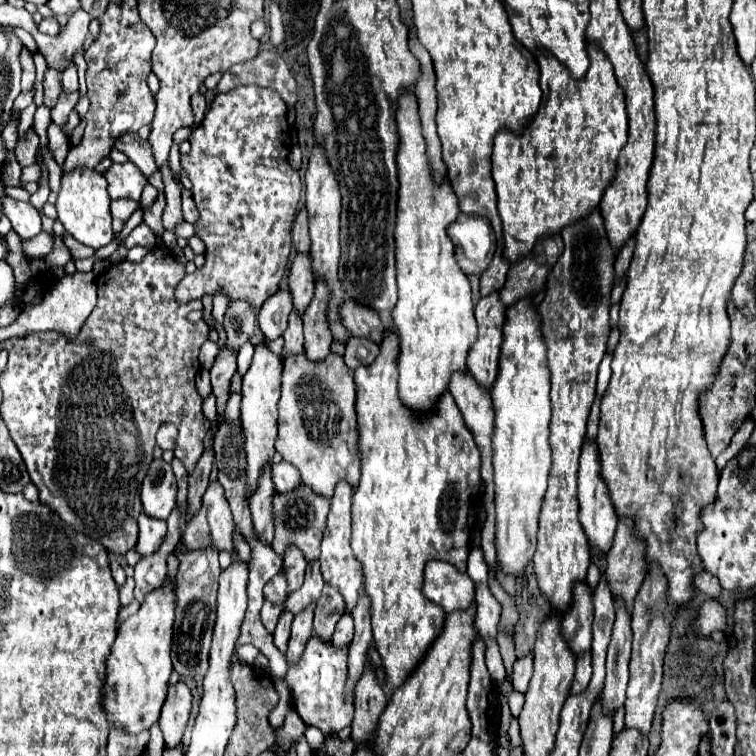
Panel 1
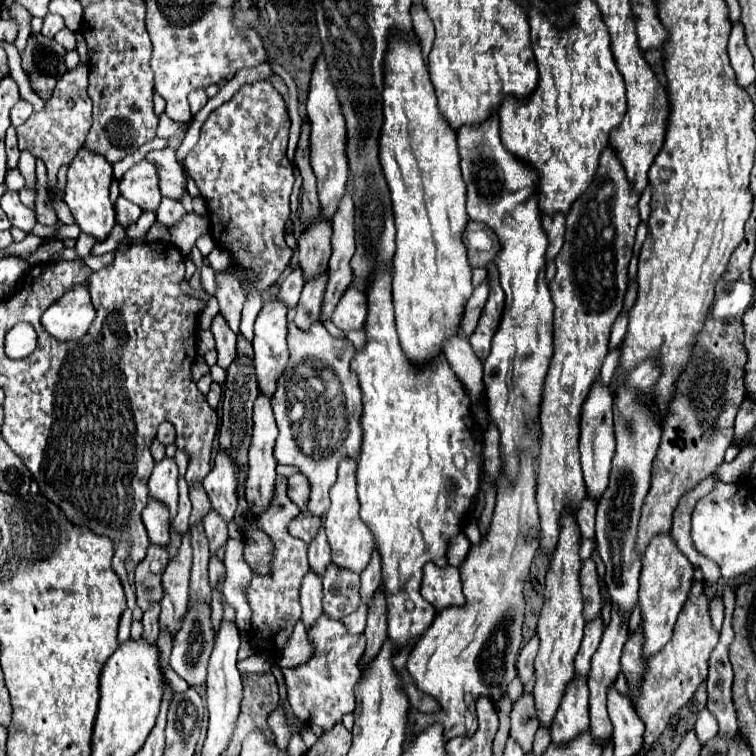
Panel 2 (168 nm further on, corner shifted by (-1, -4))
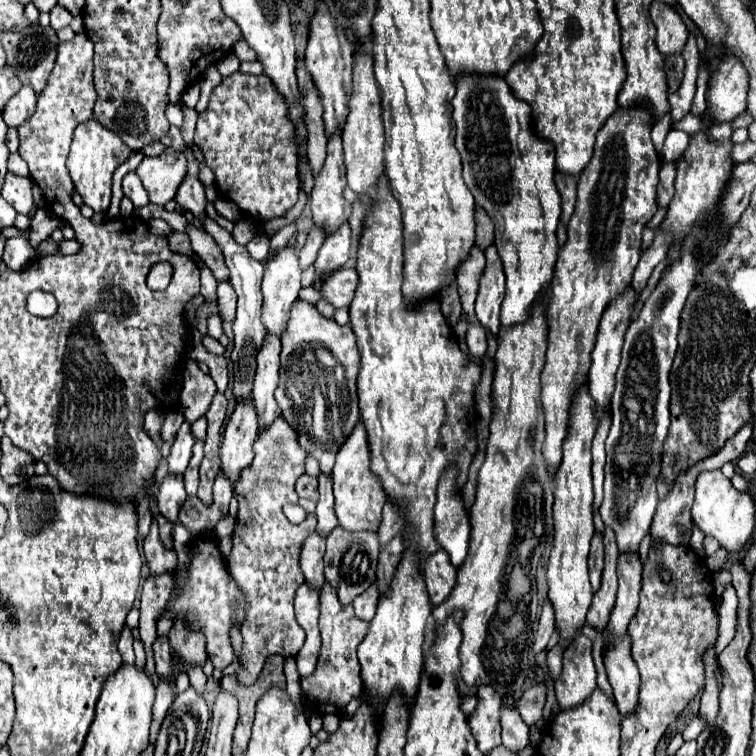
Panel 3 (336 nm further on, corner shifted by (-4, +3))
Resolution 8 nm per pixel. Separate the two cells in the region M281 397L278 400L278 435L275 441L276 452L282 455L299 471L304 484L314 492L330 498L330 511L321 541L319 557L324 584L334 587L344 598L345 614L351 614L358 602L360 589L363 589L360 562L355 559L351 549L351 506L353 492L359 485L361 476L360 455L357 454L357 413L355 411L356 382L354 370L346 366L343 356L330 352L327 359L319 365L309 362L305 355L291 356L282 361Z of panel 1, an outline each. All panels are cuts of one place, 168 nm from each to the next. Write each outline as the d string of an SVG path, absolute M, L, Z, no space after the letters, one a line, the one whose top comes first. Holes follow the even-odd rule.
M330 352L319 365L309 362L305 355L291 356L282 361L281 397L278 400L278 435L275 441L276 452L282 455L299 471L304 484L323 497L334 496L335 487L347 482L355 490L361 476L360 455L357 454L357 413L355 411L356 382L354 370L346 366L343 356Z
M340 482L335 487L334 496L330 498L330 511L321 541L321 555L319 557L321 575L324 584L334 587L344 598L345 614L351 614L358 602L360 589L363 589L360 562L355 559L351 549L351 506L353 499L352 488L347 482Z

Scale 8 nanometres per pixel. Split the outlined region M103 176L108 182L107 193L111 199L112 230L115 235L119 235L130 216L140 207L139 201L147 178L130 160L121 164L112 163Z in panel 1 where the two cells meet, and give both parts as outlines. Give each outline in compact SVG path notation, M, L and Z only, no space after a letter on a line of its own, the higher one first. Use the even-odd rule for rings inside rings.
M130 160L121 164L112 163L103 176L108 182L107 193L111 200L126 198L140 201L147 178L135 163Z
M116 199L111 200L110 211L112 217L112 230L115 235L121 234L136 208L139 208L139 202L134 199Z

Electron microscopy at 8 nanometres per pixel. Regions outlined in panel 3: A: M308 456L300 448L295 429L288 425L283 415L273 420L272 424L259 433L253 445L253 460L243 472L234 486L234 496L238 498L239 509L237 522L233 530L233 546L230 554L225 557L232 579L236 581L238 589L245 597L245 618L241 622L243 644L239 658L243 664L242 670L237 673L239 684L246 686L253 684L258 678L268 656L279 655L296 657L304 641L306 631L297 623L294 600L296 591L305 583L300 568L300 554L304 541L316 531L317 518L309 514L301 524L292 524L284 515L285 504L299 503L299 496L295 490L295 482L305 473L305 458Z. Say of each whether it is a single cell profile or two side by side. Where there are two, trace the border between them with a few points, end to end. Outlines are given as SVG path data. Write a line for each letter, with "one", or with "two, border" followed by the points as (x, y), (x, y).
A: one

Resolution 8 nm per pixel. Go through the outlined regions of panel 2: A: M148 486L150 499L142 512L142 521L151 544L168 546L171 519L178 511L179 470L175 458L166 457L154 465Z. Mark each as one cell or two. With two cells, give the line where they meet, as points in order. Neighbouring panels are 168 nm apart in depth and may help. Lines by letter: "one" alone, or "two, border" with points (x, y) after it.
A: two, border (150, 498), (159, 499), (168, 509), (171, 518)

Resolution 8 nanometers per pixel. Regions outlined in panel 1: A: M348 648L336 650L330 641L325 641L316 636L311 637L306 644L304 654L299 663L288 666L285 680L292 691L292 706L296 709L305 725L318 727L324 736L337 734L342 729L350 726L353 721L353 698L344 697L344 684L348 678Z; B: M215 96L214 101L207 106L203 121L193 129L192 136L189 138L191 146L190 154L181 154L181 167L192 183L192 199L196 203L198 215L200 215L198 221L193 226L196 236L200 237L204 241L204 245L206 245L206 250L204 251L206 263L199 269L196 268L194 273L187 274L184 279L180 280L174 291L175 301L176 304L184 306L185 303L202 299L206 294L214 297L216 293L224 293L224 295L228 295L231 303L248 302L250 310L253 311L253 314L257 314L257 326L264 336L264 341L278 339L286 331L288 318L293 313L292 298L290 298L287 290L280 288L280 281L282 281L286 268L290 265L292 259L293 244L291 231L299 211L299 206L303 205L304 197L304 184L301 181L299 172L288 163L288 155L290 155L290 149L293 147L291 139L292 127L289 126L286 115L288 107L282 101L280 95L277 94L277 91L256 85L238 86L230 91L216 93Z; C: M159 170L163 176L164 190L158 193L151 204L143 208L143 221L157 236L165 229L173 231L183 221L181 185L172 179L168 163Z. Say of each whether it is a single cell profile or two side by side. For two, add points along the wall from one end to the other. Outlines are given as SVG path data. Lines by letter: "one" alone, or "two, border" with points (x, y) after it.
A: one
B: two, border (281, 288), (261, 305), (257, 313)
C: two, border (163, 191), (165, 205), (160, 219), (164, 229)

